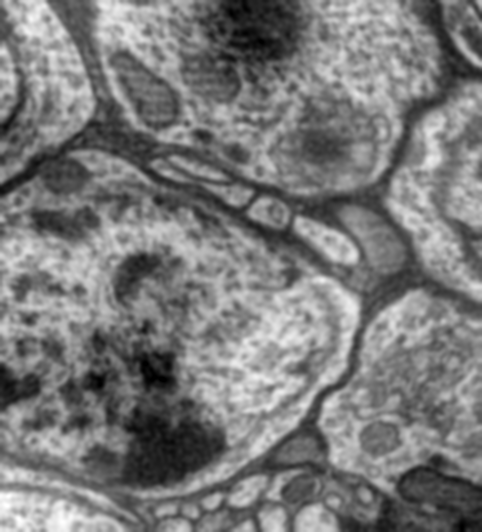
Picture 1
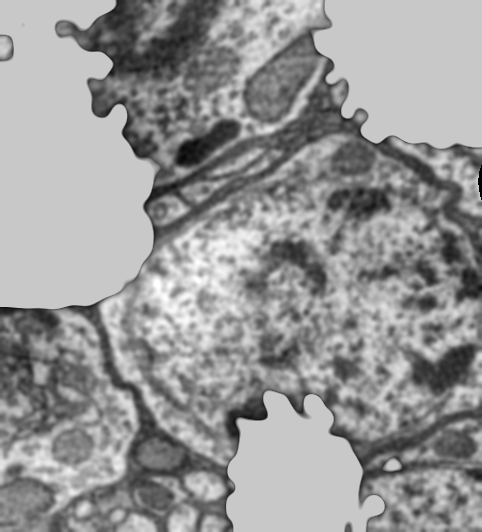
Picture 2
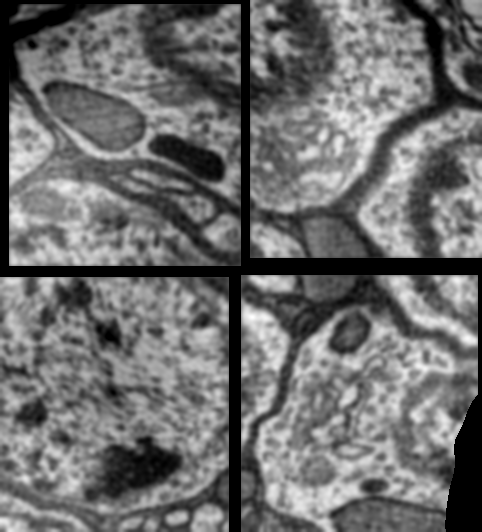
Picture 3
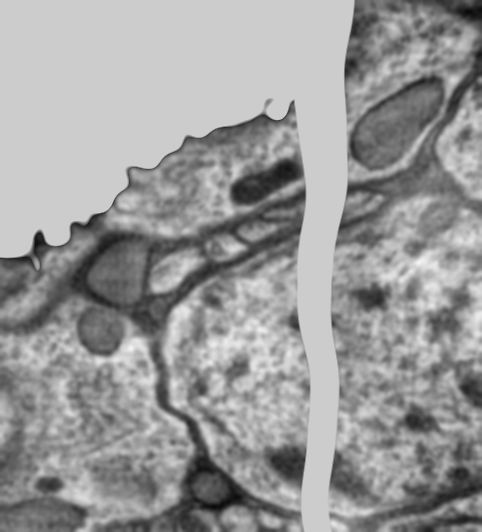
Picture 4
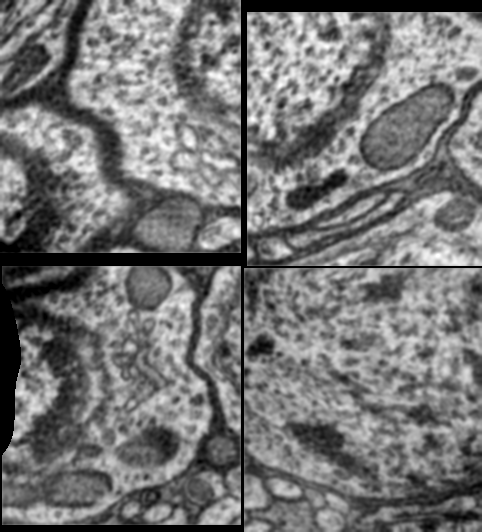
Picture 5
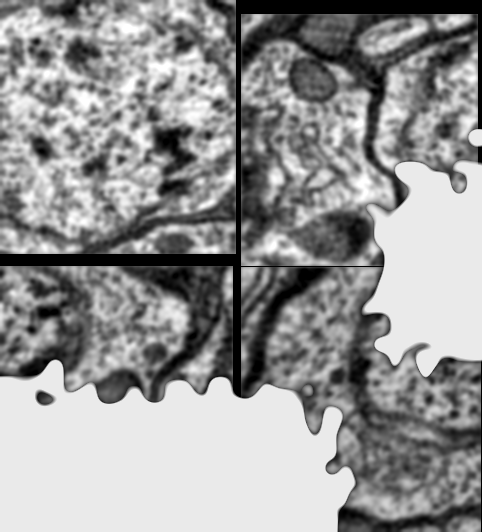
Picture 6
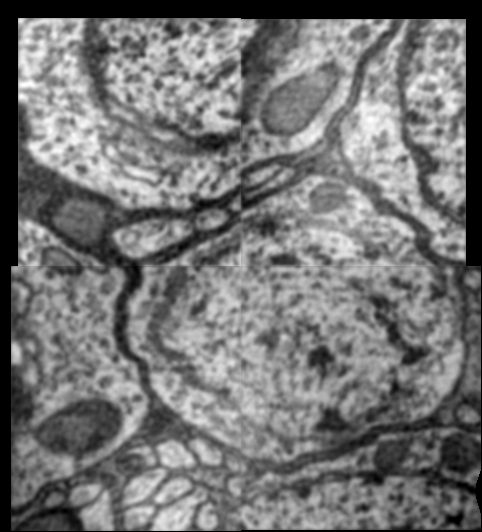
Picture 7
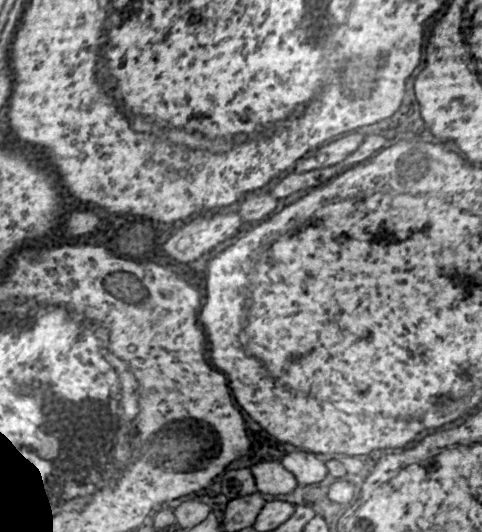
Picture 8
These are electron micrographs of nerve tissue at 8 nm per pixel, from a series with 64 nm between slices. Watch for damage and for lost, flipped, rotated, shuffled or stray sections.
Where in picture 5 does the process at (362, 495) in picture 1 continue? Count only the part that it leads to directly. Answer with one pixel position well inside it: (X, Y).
(130, 510)

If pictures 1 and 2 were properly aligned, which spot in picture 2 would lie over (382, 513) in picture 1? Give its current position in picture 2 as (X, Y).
(69, 524)

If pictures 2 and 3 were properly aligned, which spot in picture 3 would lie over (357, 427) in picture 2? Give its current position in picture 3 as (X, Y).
(39, 471)

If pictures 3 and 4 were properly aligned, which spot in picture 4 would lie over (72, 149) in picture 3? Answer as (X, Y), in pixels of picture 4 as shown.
(417, 156)

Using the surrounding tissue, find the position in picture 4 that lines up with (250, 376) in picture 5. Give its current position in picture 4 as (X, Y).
(230, 402)

